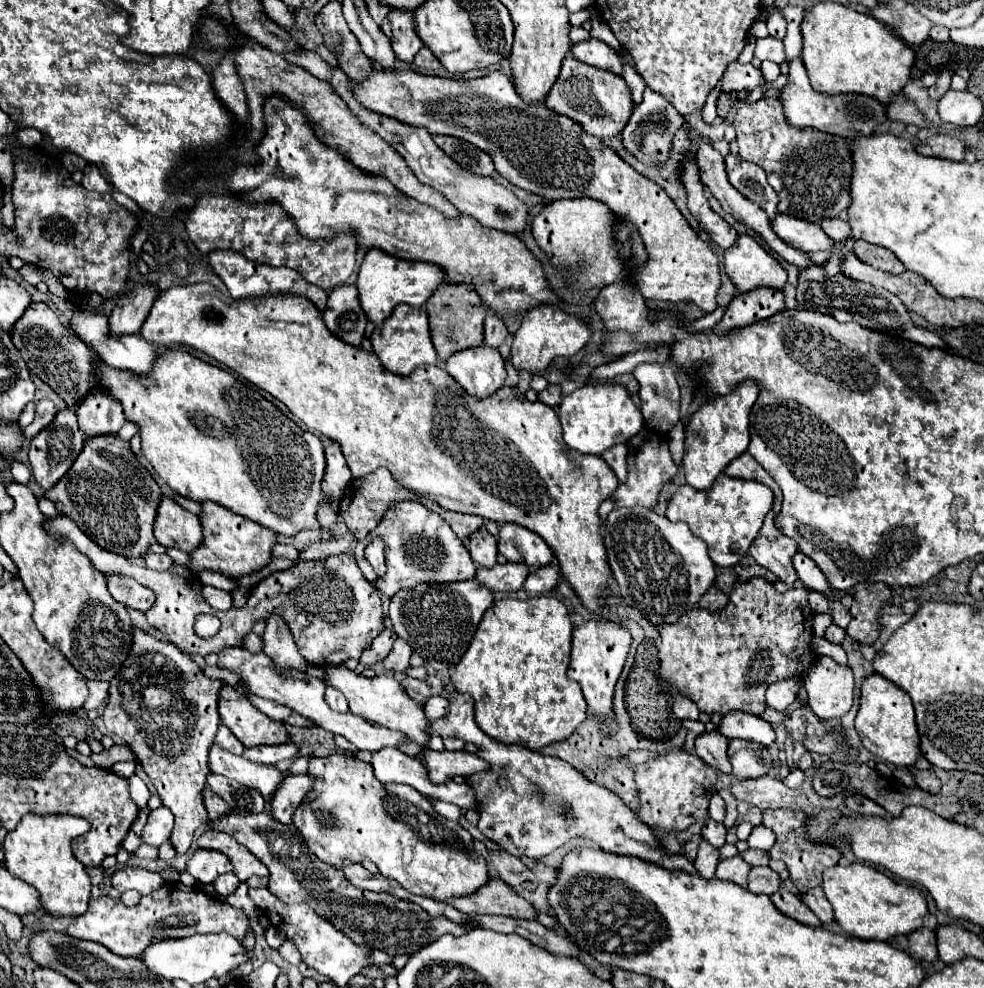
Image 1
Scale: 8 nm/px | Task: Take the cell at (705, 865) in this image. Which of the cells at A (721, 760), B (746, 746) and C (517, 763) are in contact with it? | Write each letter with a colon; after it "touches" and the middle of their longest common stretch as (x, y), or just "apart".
A: apart
B: apart
C: touches (695, 867)

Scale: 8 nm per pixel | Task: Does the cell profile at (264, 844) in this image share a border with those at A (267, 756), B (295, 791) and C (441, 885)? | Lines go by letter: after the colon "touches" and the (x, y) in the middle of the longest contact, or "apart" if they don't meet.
A: apart
B: touches (277, 818)
C: touches (310, 848)

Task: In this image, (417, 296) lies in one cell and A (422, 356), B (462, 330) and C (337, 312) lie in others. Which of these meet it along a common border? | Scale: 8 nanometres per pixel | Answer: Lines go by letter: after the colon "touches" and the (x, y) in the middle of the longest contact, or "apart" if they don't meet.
A: touches (395, 307)
B: touches (432, 294)
C: touches (359, 301)

